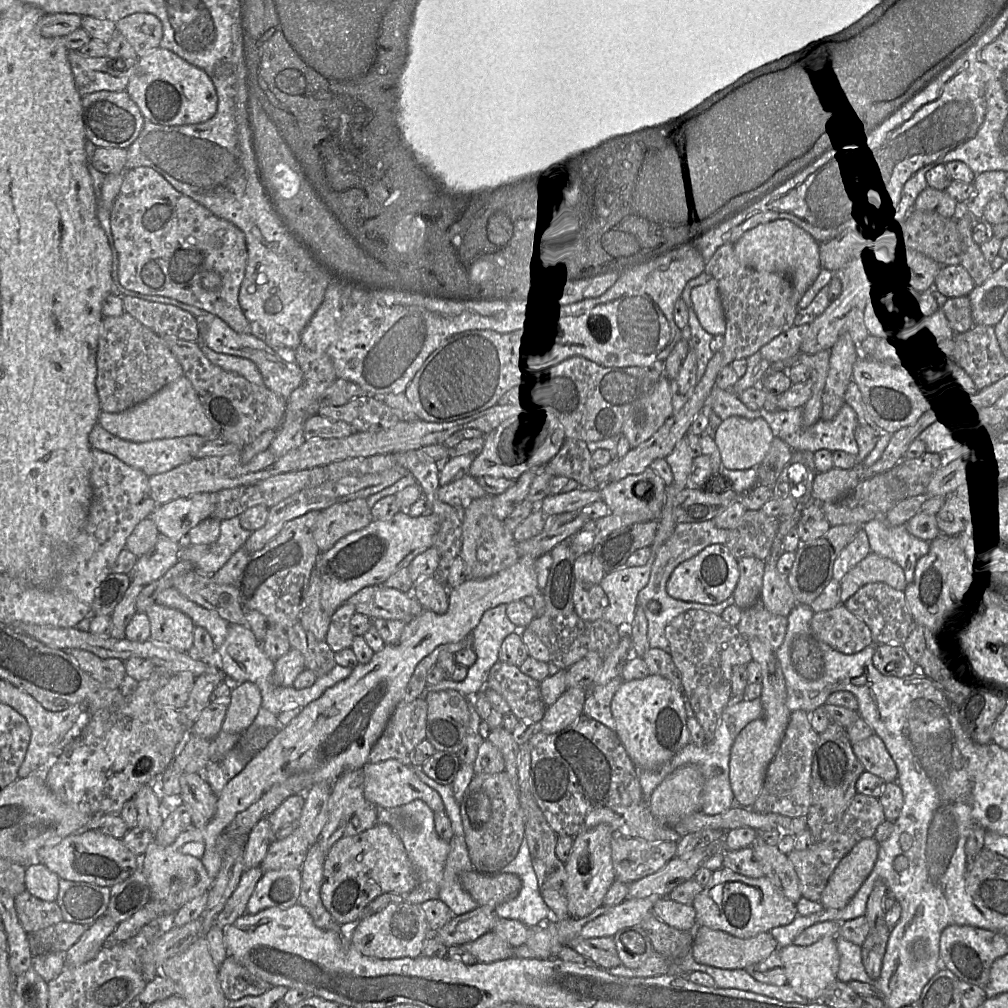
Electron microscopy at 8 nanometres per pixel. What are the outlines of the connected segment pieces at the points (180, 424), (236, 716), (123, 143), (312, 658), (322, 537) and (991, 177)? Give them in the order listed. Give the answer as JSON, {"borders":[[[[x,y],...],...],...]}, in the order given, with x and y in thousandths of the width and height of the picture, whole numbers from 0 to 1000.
{"borders":[[[[184,373],[178,374],[147,396],[120,409],[103,409],[100,407],[97,419],[108,430],[133,438],[213,431],[210,420],[206,416],[193,386]]],[[[249,677],[231,680],[229,696],[219,725],[226,728],[240,728],[250,720],[260,701],[257,682]]],[[[97,90],[81,96],[81,118],[85,137],[96,147],[124,147],[137,137],[144,117],[125,90]]],[[[295,616],[290,622],[284,625],[289,642],[297,645],[303,654],[304,663],[311,666],[314,672],[325,669],[333,660],[332,647],[325,640],[323,635],[315,635],[306,625],[304,625],[299,616]]],[[[363,495],[333,499],[317,507],[311,533],[316,547],[321,549],[338,534],[362,524],[369,517],[368,503]]],[[[981,170],[968,173],[964,184],[966,188],[955,201],[948,202],[948,211],[959,211],[964,216],[972,217],[979,201],[995,192],[999,172],[995,170]]]]}

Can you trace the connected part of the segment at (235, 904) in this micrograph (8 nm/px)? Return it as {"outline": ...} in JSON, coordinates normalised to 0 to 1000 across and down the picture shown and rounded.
{"outline":[[[258,859],[241,864],[234,882],[215,909],[214,917],[217,920],[221,921],[229,918],[238,909],[245,906],[247,891],[260,868]]]}

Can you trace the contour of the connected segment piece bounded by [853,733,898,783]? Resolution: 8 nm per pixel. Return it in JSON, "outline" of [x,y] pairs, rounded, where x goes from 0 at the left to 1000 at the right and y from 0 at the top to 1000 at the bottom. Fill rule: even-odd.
{"outline":[[[869,727],[847,736],[846,743],[859,765],[870,769],[878,777],[890,776],[890,760],[876,734]]]}

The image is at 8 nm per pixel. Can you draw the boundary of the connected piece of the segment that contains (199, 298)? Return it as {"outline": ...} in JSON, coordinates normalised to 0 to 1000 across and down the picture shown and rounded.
{"outline":[[[145,165],[123,170],[109,223],[122,285],[175,297],[215,313],[235,330],[248,330],[237,301],[246,250],[243,233],[234,223],[179,191]]]}

